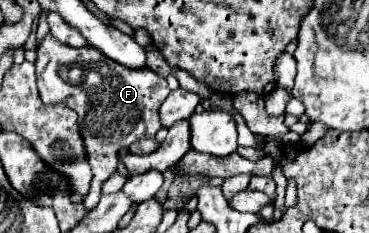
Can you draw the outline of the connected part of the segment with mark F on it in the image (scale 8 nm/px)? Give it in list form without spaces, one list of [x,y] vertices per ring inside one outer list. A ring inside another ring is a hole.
[[[47,35],[43,39],[43,43],[37,47],[37,87],[39,87],[39,95],[43,99],[45,105],[67,105],[69,109],[73,109],[79,115],[79,133],[83,137],[83,145],[87,151],[87,163],[91,165],[93,171],[93,181],[91,181],[91,189],[85,195],[83,205],[87,205],[87,209],[93,209],[99,199],[101,199],[101,187],[103,183],[117,171],[117,155],[127,149],[131,143],[135,143],[141,137],[153,137],[159,129],[159,105],[165,101],[165,97],[169,95],[169,87],[167,87],[167,79],[157,75],[155,71],[151,71],[149,67],[143,69],[127,69],[107,57],[103,57],[97,49],[91,47],[69,47],[69,45],[59,45],[59,41],[55,41],[51,35]]]

